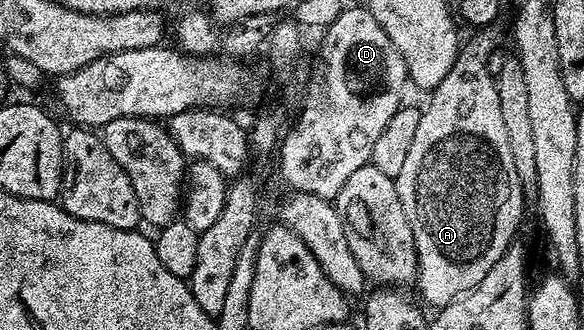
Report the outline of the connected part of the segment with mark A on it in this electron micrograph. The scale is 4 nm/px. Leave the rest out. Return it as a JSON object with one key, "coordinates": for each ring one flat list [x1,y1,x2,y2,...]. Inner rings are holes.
{"coordinates":[[497,26,477,28,471,34,474,36,459,46,452,69,448,69,444,81,429,92,430,104,421,108,416,137,412,137,408,158,396,180,400,205,404,205,404,217,408,217,418,254,416,288,427,308,447,307,451,301,484,281,484,273,488,273,488,269,500,261,504,249,515,242,517,235,514,234,522,219,524,196,500,113,498,84,492,69,490,73,490,54,498,43,498,30]]}

